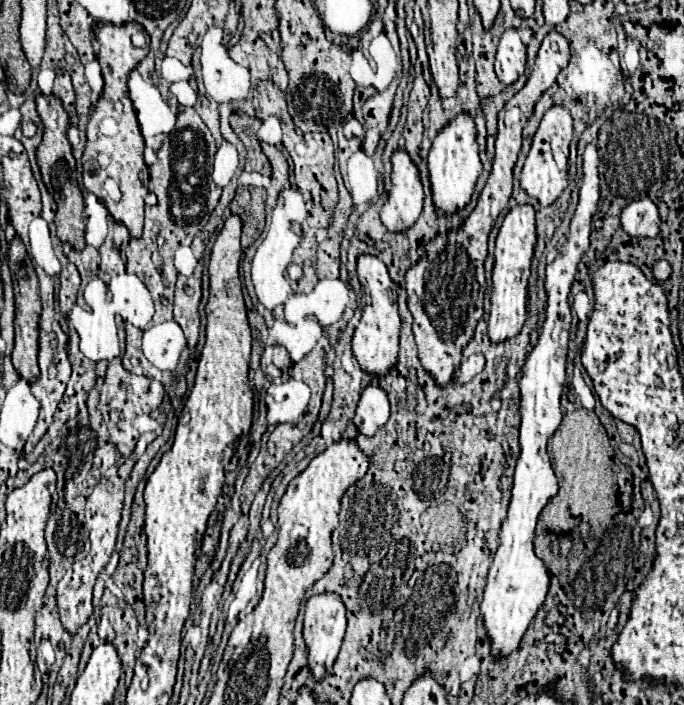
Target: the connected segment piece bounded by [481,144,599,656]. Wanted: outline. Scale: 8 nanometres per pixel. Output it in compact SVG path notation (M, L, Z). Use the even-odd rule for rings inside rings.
M593 144L585 146L583 152L583 182L579 190L579 204L571 218L567 242L559 248L559 258L555 258L545 268L545 292L547 292L547 308L545 320L541 324L539 340L533 350L527 354L525 364L521 366L521 436L519 446L521 454L515 466L515 484L511 490L511 504L507 518L503 520L501 534L499 534L499 548L495 560L489 568L489 578L485 586L485 596L481 602L481 616L487 628L487 636L495 652L507 656L513 652L529 622L543 606L547 590L549 590L549 572L545 564L533 552L533 538L535 526L541 510L557 492L557 478L553 474L549 456L547 456L547 440L561 424L561 392L565 384L565 360L567 360L567 342L569 342L569 328L571 328L571 310L569 310L569 290L573 276L577 272L577 264L583 252L589 248L589 234L591 234L591 216L597 210L599 200L599 176L597 176L597 150Z

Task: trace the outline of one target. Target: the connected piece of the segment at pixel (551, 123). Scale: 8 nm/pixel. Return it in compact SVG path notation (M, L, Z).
M553 106L541 118L539 130L533 136L527 160L521 170L521 188L537 198L541 206L549 206L559 198L563 188L567 186L567 158L569 158L569 142L573 136L573 120L571 114L563 106Z

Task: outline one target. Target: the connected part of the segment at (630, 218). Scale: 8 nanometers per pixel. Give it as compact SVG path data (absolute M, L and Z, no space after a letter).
M649 198L635 200L621 212L621 226L629 236L655 238L659 234L659 222L657 206Z

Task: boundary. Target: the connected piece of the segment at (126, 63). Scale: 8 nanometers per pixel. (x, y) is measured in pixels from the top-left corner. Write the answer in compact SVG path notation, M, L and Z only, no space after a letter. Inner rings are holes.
M99 22L95 38L99 42L99 64L103 70L103 94L93 106L91 118L87 122L87 144L83 152L83 186L85 190L93 192L99 200L105 202L111 216L125 224L131 232L131 236L141 236L143 232L143 200L149 194L147 186L141 180L141 172L147 168L143 160L143 138L139 132L139 122L135 116L135 108L127 94L127 78L133 66L147 56L149 48L137 48L131 42L131 34L143 30L137 22L125 22L125 24L111 24L111 22ZM111 176L117 180L121 188L121 200L111 200L107 192L103 190L103 180Z

